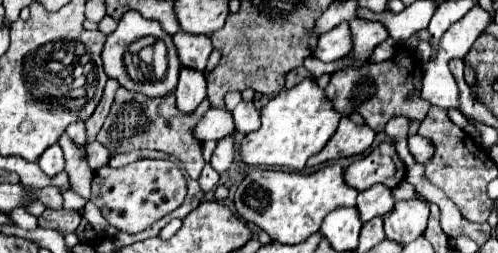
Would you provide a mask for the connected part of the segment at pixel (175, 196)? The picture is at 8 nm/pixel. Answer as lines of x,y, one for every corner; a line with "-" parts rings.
136,160
122,168
102,166
92,182
92,202
120,232
142,232
156,220
174,212
186,196
186,180
170,160

